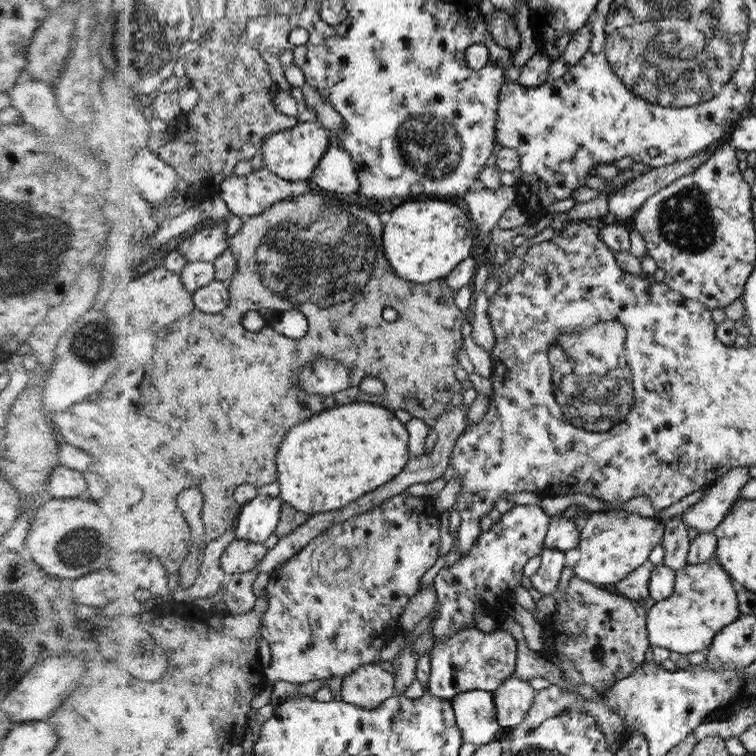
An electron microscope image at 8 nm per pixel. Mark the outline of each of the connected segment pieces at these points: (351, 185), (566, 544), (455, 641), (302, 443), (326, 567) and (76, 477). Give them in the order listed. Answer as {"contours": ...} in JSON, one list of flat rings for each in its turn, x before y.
{"contours":[[[330,146,312,182,324,191,341,195,358,194,358,190,362,190,359,174,356,162,347,149]],[[560,514,549,518,548,530,544,536,545,549,570,550,576,547,580,538,581,527,576,527,572,518,562,517]],[[477,626,458,629,450,639,435,645,428,655,430,669,426,693,446,700,460,692,480,690,494,693,510,679,516,664,516,640,512,634,496,630,492,634,480,631]],[[364,400,333,407,296,426,278,457,283,502,312,515,340,510,399,475,410,458,409,432,390,412]],[[400,494,396,497,387,498,374,510,370,510,362,515,354,516,346,522,333,526,327,530,322,536,315,538,300,554,291,558,284,567,277,569,270,576,270,583,266,587,266,595,269,596,270,608,264,616,262,635,267,641,267,647,270,649,270,665,265,670,266,683,286,681,302,685,306,682,314,682,315,680,328,680,338,677,342,680,354,675,354,672,374,663,376,654,388,644,392,633,389,631,406,608,406,604,414,594,418,594,418,582,420,576,429,568,434,566,436,558,438,558,438,548,440,548,440,514,434,508,432,497,419,497,408,494]],[[58,465,52,469,47,483,49,498,83,496,87,490,83,473,64,465]]]}

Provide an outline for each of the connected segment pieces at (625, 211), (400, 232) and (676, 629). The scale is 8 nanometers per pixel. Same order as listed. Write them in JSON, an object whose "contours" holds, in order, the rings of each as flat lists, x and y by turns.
{"contours":[[[709,148,687,160,664,167,654,167,649,172,639,174,634,180,620,186,611,196,608,208,608,221,626,224,632,221,637,211,659,190,698,170,714,152]],[[453,199,406,200,390,216,392,218,384,224,384,252,387,253,389,265,396,270,400,279,414,283,432,283,434,280,444,279,460,262,470,257,474,246,474,234,470,234,470,220,462,207,454,206]],[[715,558,680,569,675,574,672,594,666,600,656,601,649,609,648,633,652,647,665,648,680,656,708,650,716,636,740,618,738,592,730,577]]]}

